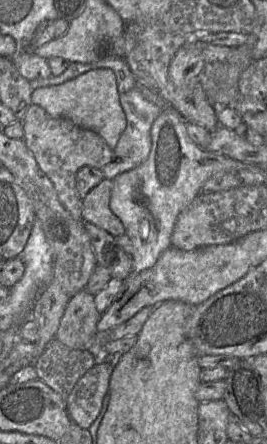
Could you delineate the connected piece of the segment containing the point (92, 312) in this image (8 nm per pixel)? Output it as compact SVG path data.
M83 289L69 299L55 339L72 349L97 351L100 317L94 296Z

